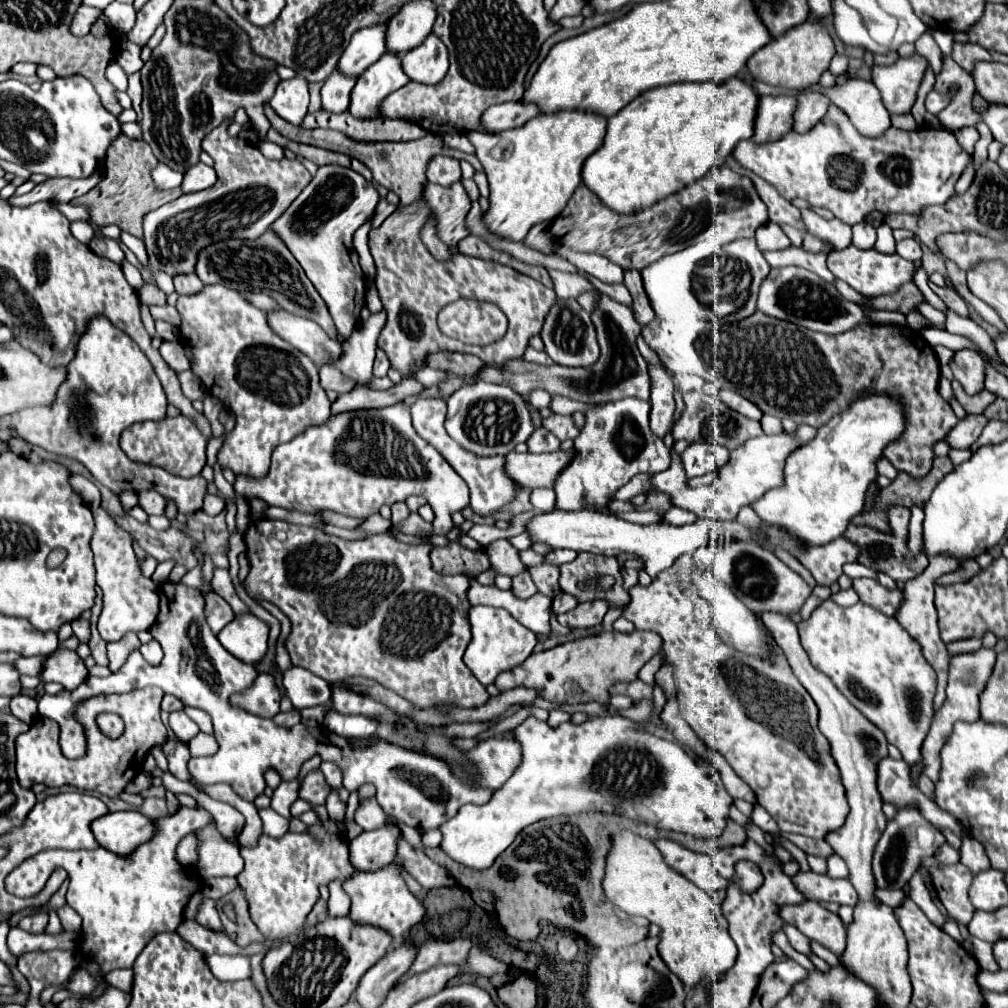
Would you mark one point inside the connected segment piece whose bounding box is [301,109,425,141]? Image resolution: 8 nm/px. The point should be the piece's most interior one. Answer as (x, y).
(377, 129)

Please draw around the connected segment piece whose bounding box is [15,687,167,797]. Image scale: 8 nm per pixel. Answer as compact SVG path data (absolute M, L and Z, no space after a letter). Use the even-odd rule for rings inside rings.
M145 687L137 689L133 693L123 695L99 695L83 701L75 709L75 719L83 727L87 751L83 757L67 759L61 753L59 745L59 723L53 719L37 717L37 721L31 723L31 729L15 739L15 769L17 779L23 789L31 789L35 783L43 783L47 787L61 787L61 785L73 785L77 789L95 791L107 797L117 797L123 793L125 785L133 781L143 771L143 761L151 747L161 745L167 741L167 729L159 717L161 709L161 689L157 687ZM101 711L113 711L123 717L125 721L125 733L119 739L107 739L97 729L95 717Z

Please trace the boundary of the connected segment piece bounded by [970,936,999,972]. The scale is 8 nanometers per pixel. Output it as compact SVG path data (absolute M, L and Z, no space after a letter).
M972 936L970 942L973 945L973 951L981 969L985 968L992 972L999 970L999 966L993 957L993 945L991 943Z

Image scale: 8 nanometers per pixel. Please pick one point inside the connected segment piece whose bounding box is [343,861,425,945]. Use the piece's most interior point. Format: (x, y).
(382, 898)

